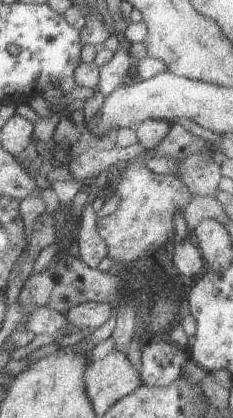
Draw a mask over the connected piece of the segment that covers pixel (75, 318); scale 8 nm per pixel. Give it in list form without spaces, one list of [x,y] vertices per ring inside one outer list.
[[[85,302],[66,313],[68,325],[77,330],[98,329],[112,316],[110,304]]]

